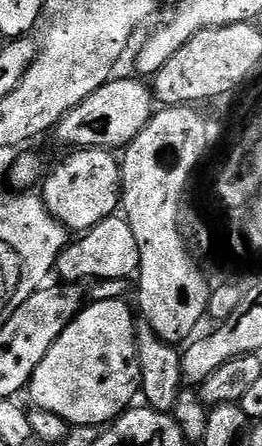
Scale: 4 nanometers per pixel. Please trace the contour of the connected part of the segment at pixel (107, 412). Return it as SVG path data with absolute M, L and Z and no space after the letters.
M122 299L92 303L83 306L68 329L56 336L51 347L49 344L45 348L40 365L36 365L36 373L30 379L28 396L35 408L55 414L69 425L102 429L139 398L142 378L132 307L130 312Z

